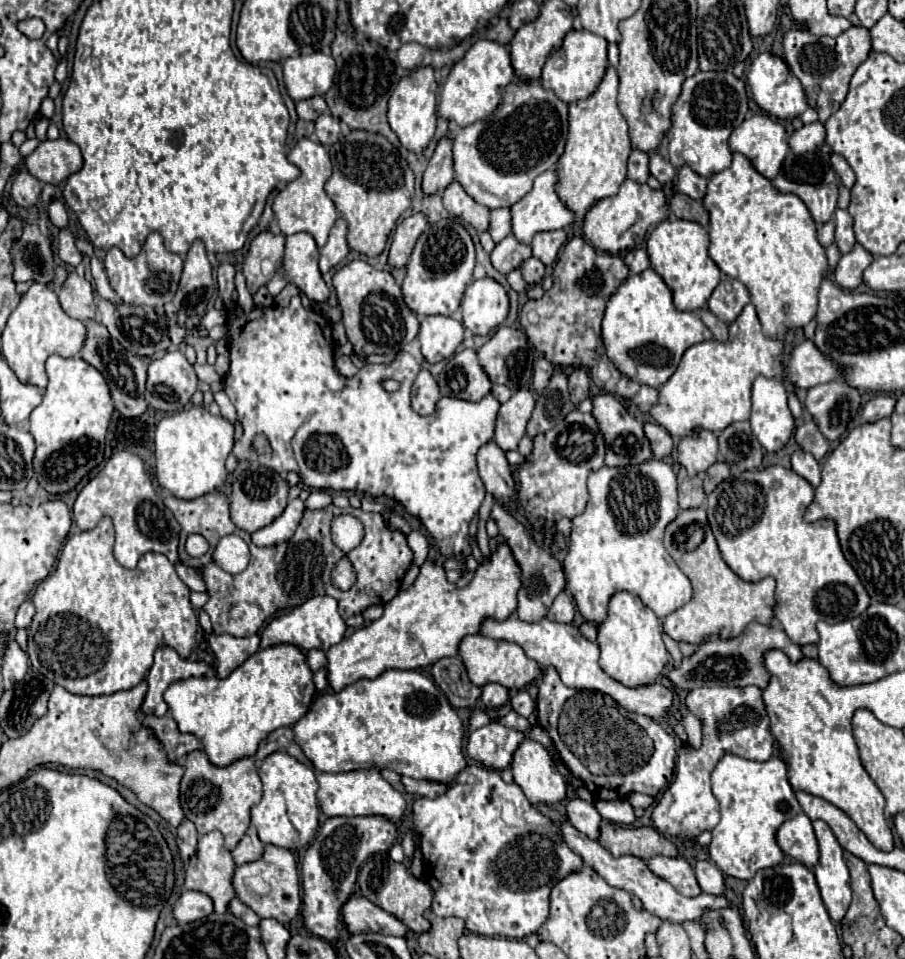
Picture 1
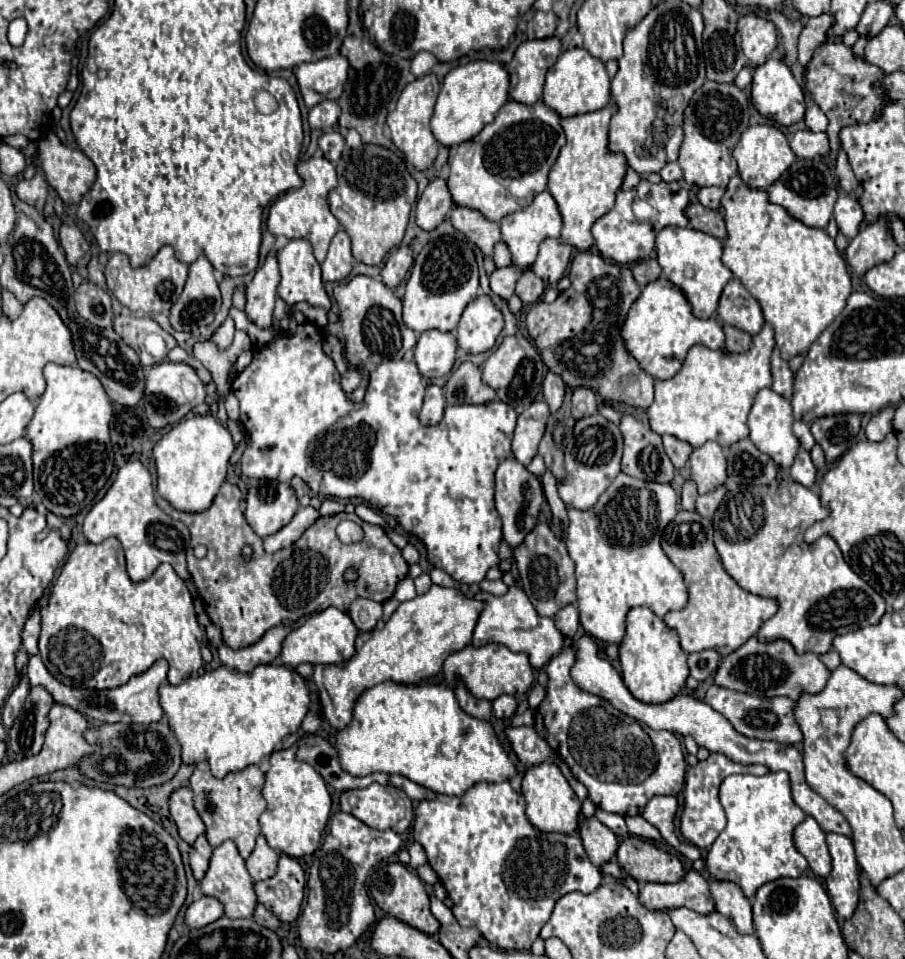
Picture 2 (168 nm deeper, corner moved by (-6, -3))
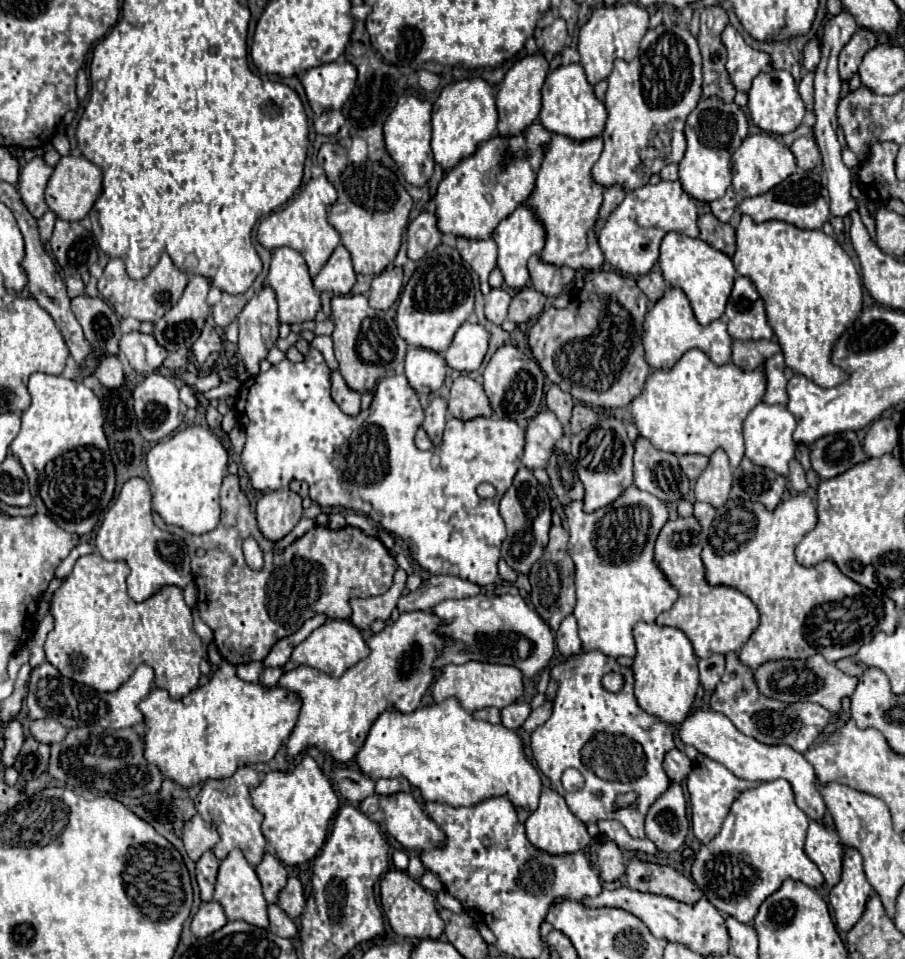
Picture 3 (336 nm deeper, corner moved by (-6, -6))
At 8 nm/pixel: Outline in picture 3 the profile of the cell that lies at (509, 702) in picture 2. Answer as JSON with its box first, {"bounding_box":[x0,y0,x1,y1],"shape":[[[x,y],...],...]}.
{"bounding_box":[502,702,530,730],"shape":[[[514,702],[506,708],[502,708],[502,724],[510,730],[516,730],[522,726],[522,722],[528,718],[530,706],[526,702]]]}

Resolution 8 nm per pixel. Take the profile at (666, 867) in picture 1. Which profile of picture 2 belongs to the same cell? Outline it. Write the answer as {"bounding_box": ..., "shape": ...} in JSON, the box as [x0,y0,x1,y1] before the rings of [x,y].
{"bounding_box":[638,871,714,913],"shape":[[[686,871],[686,879],[678,883],[646,883],[640,887],[638,901],[652,911],[668,911],[668,909],[696,909],[696,913],[712,913],[714,899],[710,895],[708,881],[696,873]]]}

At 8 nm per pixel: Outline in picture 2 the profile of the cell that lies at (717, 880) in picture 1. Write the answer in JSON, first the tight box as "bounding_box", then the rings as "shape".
{"bounding_box":[710,879,754,935],"shape":[[[710,879],[710,891],[716,901],[716,911],[728,917],[738,933],[752,935],[754,925],[752,925],[752,905],[744,897],[742,889],[734,883],[728,881],[714,881]]]}

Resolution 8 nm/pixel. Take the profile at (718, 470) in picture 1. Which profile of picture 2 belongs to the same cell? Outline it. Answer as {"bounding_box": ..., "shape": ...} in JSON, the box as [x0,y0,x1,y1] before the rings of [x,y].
{"bounding_box":[696,487,726,519],"shape":[[[720,487],[720,489],[712,491],[712,493],[700,495],[700,497],[696,499],[696,513],[700,513],[700,515],[706,517],[706,519],[712,519],[714,511],[716,511],[718,505],[722,503],[724,493],[726,493],[726,487]]]}

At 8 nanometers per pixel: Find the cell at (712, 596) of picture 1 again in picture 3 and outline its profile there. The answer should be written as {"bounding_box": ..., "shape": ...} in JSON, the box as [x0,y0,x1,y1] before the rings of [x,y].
{"bounding_box":[654,516,760,658],"shape":[[[692,516],[668,520],[660,530],[654,552],[656,562],[668,576],[668,580],[672,580],[672,584],[678,588],[680,596],[670,610],[662,612],[656,618],[656,622],[660,626],[680,628],[690,638],[694,654],[698,658],[708,658],[708,652],[724,656],[730,652],[738,654],[752,632],[758,628],[760,614],[754,602],[740,590],[732,586],[710,586],[710,582],[706,580],[704,564],[700,560],[704,542],[706,540],[700,538],[700,526]]]}

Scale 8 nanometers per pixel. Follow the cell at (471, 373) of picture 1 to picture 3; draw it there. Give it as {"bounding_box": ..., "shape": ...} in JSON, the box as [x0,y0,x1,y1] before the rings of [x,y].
{"bounding_box":[448,374,492,420],"shape":[[[462,374],[454,380],[448,398],[448,412],[454,418],[470,420],[472,416],[492,416],[490,400],[480,382]]]}

